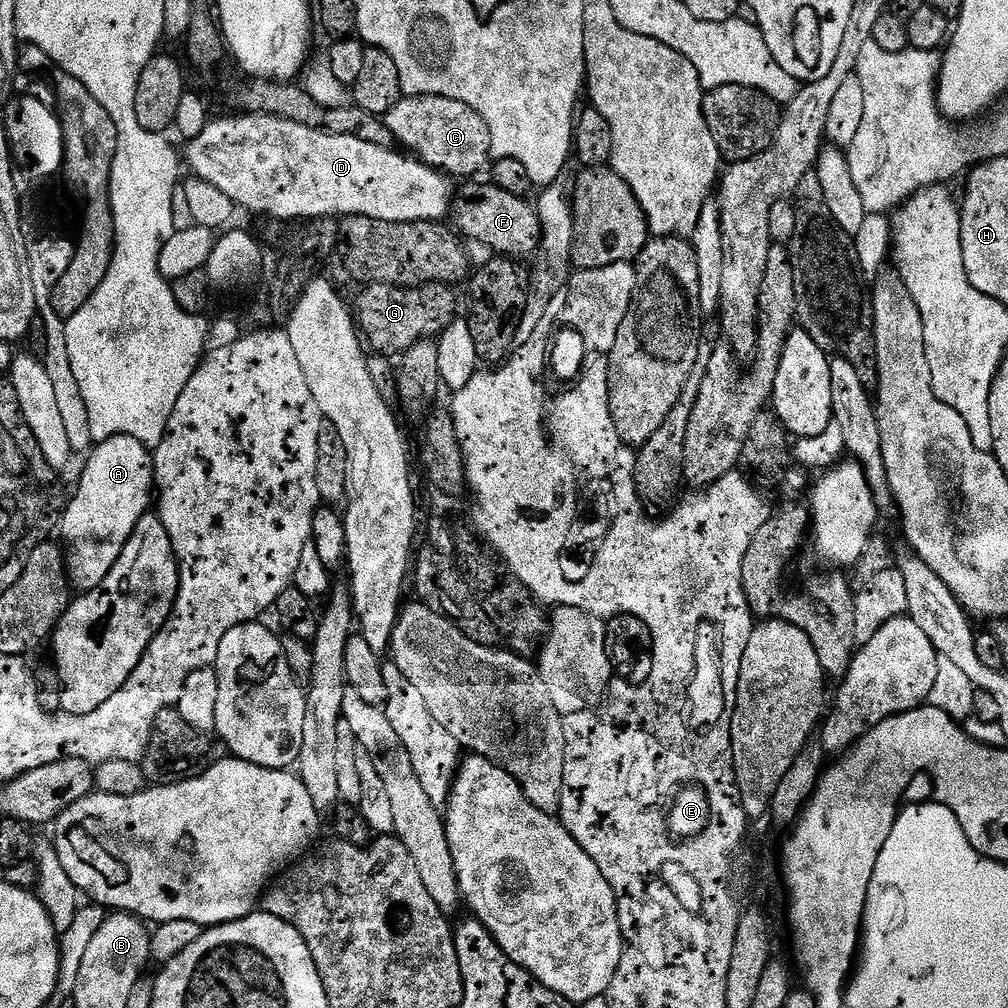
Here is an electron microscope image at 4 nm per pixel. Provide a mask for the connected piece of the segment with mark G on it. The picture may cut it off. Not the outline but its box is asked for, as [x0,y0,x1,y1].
[354,284,458,354]

